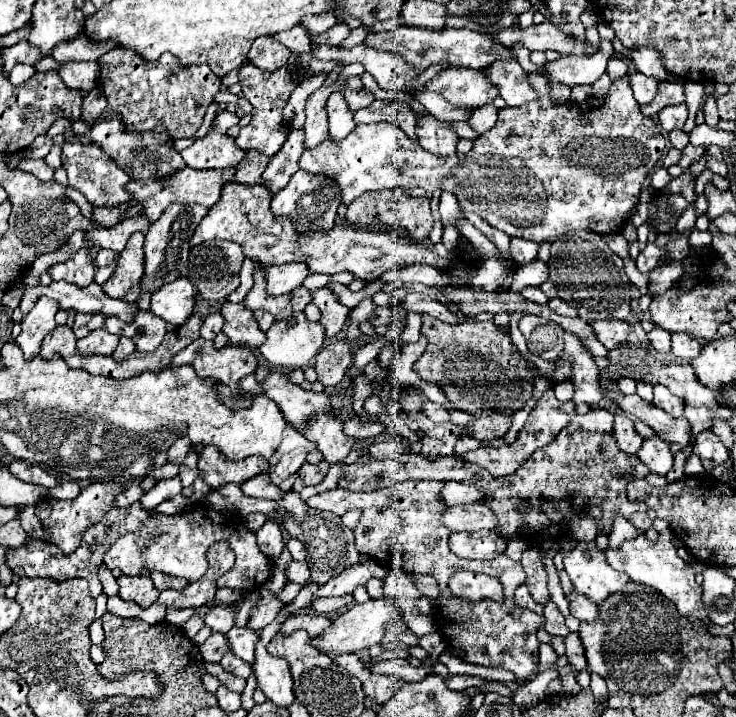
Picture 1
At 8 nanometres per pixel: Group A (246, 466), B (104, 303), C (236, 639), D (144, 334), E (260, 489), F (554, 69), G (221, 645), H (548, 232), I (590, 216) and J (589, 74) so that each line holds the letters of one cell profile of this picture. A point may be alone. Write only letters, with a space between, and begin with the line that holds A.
A
B
C
D
E
F J
G
H I

